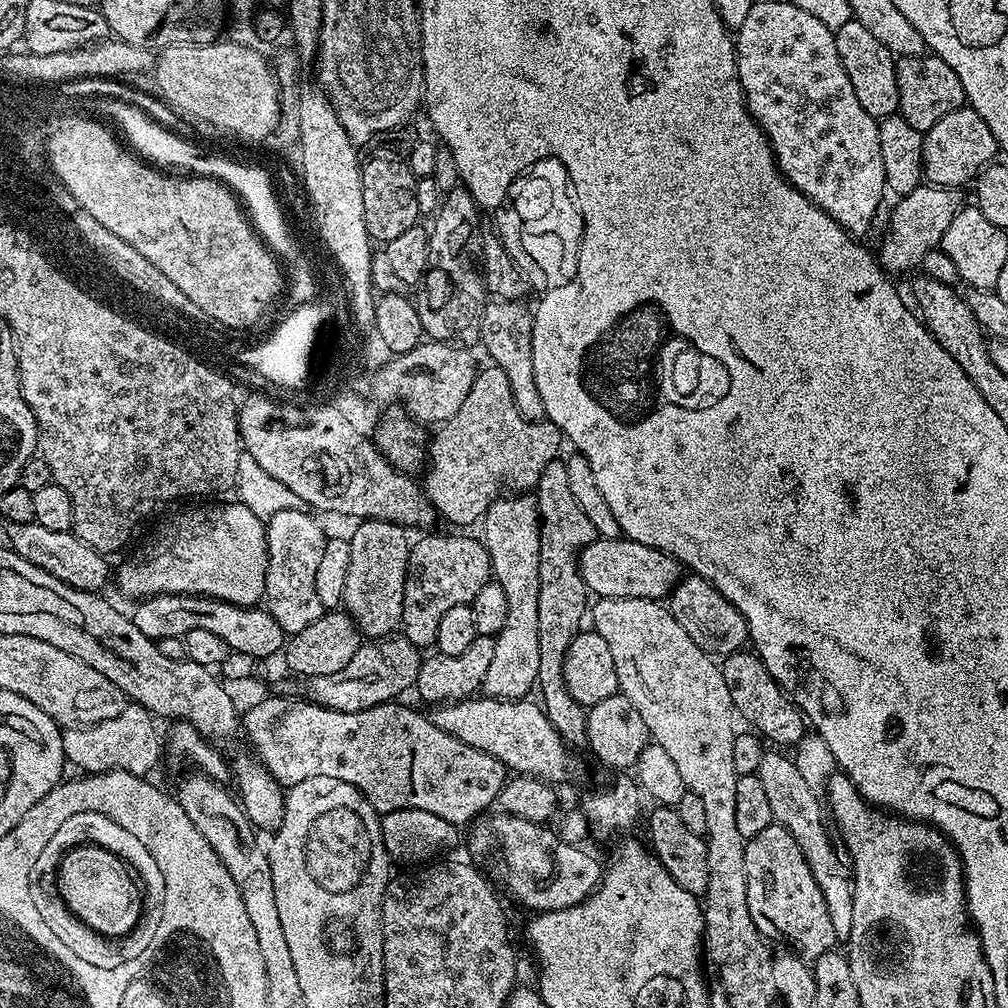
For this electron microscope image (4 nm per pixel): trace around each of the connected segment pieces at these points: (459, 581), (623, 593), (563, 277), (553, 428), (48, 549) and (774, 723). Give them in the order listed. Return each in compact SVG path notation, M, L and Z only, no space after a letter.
M424 534L420 541L413 543L408 549L408 573L406 574L406 582L404 583L404 593L402 594L402 618L400 619L400 628L402 635L414 645L415 648L428 650L435 645L438 638L438 625L442 623L442 617L446 615L454 606L462 606L463 604L471 604L474 598L478 598L478 590L482 590L482 586L486 586L493 579L492 563L490 562L490 554L486 550L483 539L472 536L428 536L432 534Z
M627 538L618 540L596 539L590 547L580 552L580 577L593 597L605 600L625 600L626 598L642 598L643 600L663 601L672 595L682 579L682 565L679 560L665 552L662 548L646 546L642 542L634 542Z
M557 159L539 160L512 183L509 199L495 211L496 230L511 244L509 252L524 272L529 285L538 292L564 286L576 276L584 220L571 190L565 164Z
M481 367L477 371L474 386L470 386L466 402L458 406L458 414L437 427L436 436L434 432L430 440L430 467L423 473L425 476L422 487L430 503L436 507L437 517L444 519L445 516L452 524L483 521L488 508L495 500L500 499L505 489L515 490L520 494L535 489L538 478L542 478L542 470L546 470L546 466L550 466L550 462L561 455L560 447L565 447L566 444L564 433L551 420L527 420L522 410L518 410L514 390L510 388L510 378L500 368L487 367Z
M35 522L30 524L9 523L7 529L7 543L17 554L30 562L34 562L34 566L54 574L54 578L58 578L78 590L99 593L101 591L100 587L107 580L110 580L108 564L104 561L107 560L105 553L96 548L91 548L86 542L82 542L73 531L46 530L46 526Z
M741 650L733 652L731 656L725 656L722 660L722 671L726 678L726 686L730 690L730 698L732 699L732 707L738 713L739 719L745 720L765 741L771 742L773 745L784 746L780 744L789 744L795 746L800 739L806 735L806 721L803 712L796 707L796 703L788 697L788 693L780 687L779 682L772 677L770 670L766 670L766 666L762 663L759 656L752 650Z

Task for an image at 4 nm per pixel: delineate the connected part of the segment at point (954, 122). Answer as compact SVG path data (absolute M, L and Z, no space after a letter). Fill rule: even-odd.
M967 106L946 114L930 130L924 133L924 180L929 184L937 184L953 190L963 189L963 184L971 185L980 171L997 159L998 149L994 134L990 134L990 126L978 118L974 109Z

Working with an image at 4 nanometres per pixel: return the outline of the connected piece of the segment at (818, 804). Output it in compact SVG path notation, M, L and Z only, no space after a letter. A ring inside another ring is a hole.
M765 751L758 773L770 801L773 821L782 825L792 835L794 842L798 842L798 850L802 850L802 858L806 858L806 864L810 866L810 872L818 882L818 890L822 890L822 898L826 898L826 910L830 913L830 922L834 925L837 941L847 942L850 938L850 926L854 926L853 877L832 845L832 836L828 833L829 821L826 819L826 808L821 797L810 790L798 771L795 759L791 755L783 756L780 752L783 751Z

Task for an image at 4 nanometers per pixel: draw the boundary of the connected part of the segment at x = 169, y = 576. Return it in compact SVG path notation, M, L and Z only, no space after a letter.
M204 502L201 508L184 508L160 528L148 560L124 564L114 580L128 596L147 598L168 594L213 596L231 604L261 603L268 565L266 524L239 502Z

